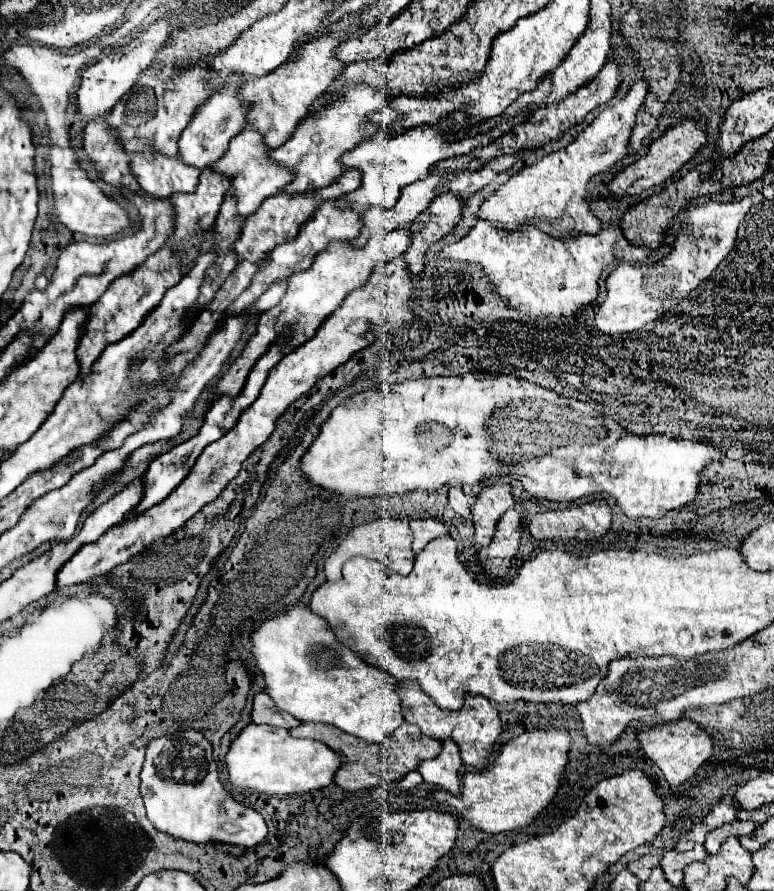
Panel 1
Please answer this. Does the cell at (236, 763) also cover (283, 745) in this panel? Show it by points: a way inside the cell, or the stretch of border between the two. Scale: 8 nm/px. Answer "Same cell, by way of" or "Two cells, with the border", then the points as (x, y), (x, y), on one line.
Same cell, by way of (260, 760)

